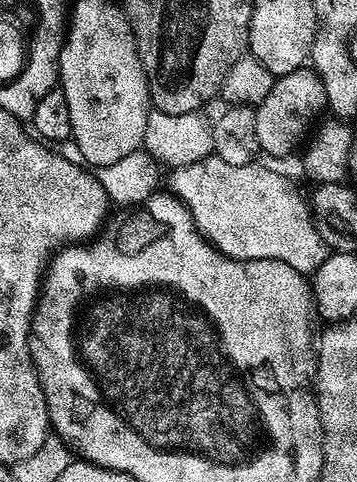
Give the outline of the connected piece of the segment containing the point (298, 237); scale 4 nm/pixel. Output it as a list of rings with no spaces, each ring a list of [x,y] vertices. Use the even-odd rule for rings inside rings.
[[[209,156],[201,162],[179,166],[173,171],[169,189],[174,197],[179,198],[192,216],[194,227],[202,233],[202,237],[215,246],[221,254],[230,258],[238,258],[241,262],[248,260],[280,260],[292,268],[303,272],[313,272],[324,261],[328,247],[319,236],[314,226],[310,207],[300,195],[294,191],[294,186],[282,174],[269,170],[266,166],[251,164],[237,166],[224,164],[224,160]]]

